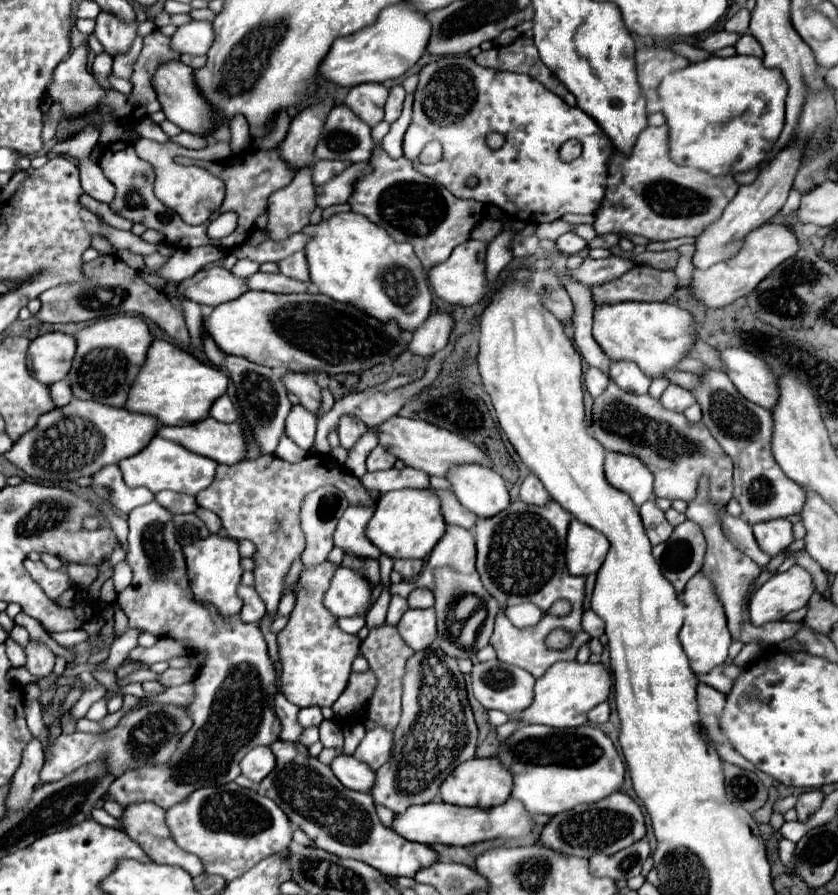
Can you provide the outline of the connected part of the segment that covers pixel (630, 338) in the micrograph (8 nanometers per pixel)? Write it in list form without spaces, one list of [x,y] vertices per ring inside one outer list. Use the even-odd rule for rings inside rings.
[[[622,302],[622,304],[606,304],[602,308],[596,308],[592,334],[598,346],[612,362],[620,362],[620,360],[636,362],[642,368],[642,372],[652,380],[664,378],[668,370],[676,370],[676,364],[680,364],[684,358],[690,356],[690,352],[694,350],[694,342],[698,338],[694,316],[668,302]]]

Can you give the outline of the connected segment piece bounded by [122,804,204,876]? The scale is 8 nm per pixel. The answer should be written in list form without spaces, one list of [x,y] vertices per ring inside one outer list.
[[[132,804],[130,808],[124,810],[122,824],[126,828],[126,834],[142,846],[142,850],[152,858],[156,864],[166,864],[166,866],[180,866],[184,868],[190,876],[200,876],[204,874],[202,860],[190,852],[184,852],[170,836],[170,830],[166,826],[166,812],[158,808],[156,804]]]

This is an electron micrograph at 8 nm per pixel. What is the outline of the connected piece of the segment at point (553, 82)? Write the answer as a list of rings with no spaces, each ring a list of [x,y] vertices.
[[[518,36],[516,42],[508,46],[496,46],[488,52],[480,52],[474,58],[478,64],[496,68],[496,70],[508,70],[508,72],[536,72],[536,80],[542,82],[550,92],[558,94],[566,104],[576,106],[574,96],[568,92],[568,88],[546,68],[546,64],[540,60],[538,50],[532,40]]]

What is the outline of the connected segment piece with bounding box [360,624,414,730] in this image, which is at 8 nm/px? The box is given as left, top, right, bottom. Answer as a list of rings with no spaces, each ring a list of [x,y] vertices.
[[[384,624],[382,628],[370,630],[368,638],[360,646],[360,652],[366,656],[370,668],[374,670],[374,674],[378,678],[376,692],[374,692],[374,696],[368,702],[368,708],[366,708],[366,720],[360,720],[360,722],[366,726],[366,730],[372,728],[374,724],[382,724],[382,726],[394,730],[396,724],[398,724],[398,718],[400,718],[400,698],[402,698],[404,666],[406,666],[406,660],[414,654],[414,650],[402,640],[402,636],[398,634],[396,628],[390,628],[388,624]]]

